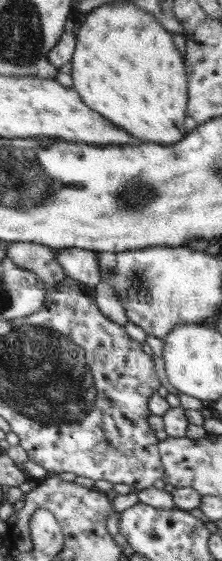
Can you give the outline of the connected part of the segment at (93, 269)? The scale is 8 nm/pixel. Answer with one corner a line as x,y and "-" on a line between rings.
64,248
57,250
57,257
66,276
86,284
87,287
101,282
98,253
82,248

